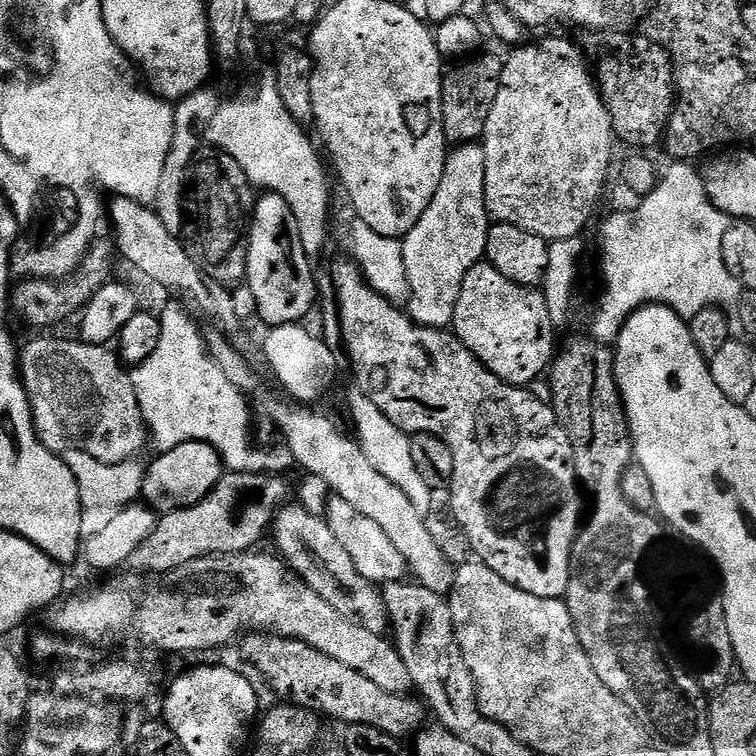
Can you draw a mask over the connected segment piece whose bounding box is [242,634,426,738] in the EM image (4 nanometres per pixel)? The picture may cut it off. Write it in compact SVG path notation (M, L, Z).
M248 634L243 637L244 656L256 667L256 672L272 687L281 701L321 717L341 720L341 725L361 724L374 726L386 734L397 738L411 737L425 727L426 708L419 699L411 700L411 695L390 694L374 686L370 678L362 678L358 670L342 666L342 662L306 646L297 640L285 640L271 634Z

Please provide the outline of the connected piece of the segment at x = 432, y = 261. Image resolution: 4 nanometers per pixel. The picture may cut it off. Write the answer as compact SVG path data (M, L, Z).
M479 143L461 144L453 147L446 158L446 166L442 170L442 182L438 182L438 190L426 206L426 214L418 218L414 230L403 237L404 261L406 274L410 282L412 299L406 305L406 311L415 324L423 328L447 329L454 318L454 306L458 302L458 294L462 290L462 282L466 274L476 264L485 259L488 250L488 229L490 217L484 205L484 187L486 186L486 154Z

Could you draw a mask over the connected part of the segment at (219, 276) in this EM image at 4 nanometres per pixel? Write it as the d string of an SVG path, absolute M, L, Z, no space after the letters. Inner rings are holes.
M201 151L188 167L182 198L184 249L205 280L218 282L229 290L236 290L239 284L241 287L248 275L248 230L252 222L252 210L258 199L242 166L238 166L238 162L234 162L227 151Z

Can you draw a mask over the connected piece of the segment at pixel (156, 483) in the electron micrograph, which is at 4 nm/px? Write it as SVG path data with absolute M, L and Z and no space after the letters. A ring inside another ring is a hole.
M186 442L180 444L173 452L160 452L142 476L142 500L147 507L157 513L172 512L176 508L189 508L197 504L220 480L222 461L209 444Z

